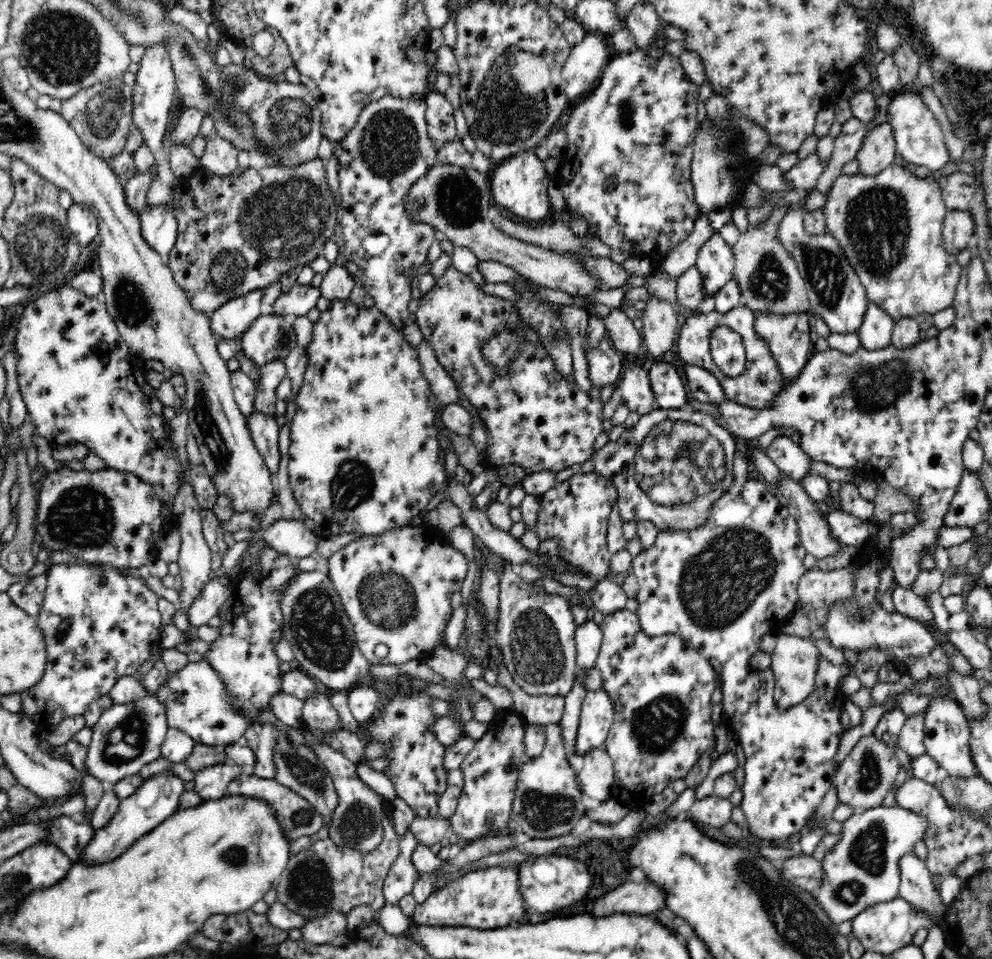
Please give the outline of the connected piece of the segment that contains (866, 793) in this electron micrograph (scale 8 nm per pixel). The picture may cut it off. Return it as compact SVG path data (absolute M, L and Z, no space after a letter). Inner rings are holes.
M862 736L835 772L834 785L838 800L852 805L857 811L880 806L887 794L888 786L894 783L900 763L892 748L876 737Z

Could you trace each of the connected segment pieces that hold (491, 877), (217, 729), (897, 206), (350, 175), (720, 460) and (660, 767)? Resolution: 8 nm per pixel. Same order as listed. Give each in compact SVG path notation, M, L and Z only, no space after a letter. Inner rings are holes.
M488 868L471 871L450 881L424 902L417 903L412 915L418 924L441 927L466 927L478 930L506 927L510 920L521 920L523 898L519 893L514 868Z
M206 659L188 662L182 670L170 674L167 682L169 694L165 700L166 721L197 743L224 749L228 744L242 743L251 718L236 705L236 695L228 689L222 675Z
M893 163L876 177L862 177L862 175L858 174L855 176L847 176L841 174L841 176L836 178L833 188L830 190L830 194L826 195L826 197L827 201L824 212L827 225L831 230L832 237L838 241L842 253L846 255L847 261L859 276L861 283L865 286L869 302L881 308L886 314L889 314L895 323L906 317L916 318L916 316L924 314L924 312L933 315L935 312L953 304L957 284L960 280L961 267L956 262L956 256L949 254L943 248L942 230L947 208L942 198L942 191L939 188L937 176L930 175L926 178L918 178L918 176L915 176L914 173L912 174L910 170L907 170L905 164L898 166L898 164Z
M411 94L408 98L386 95L369 104L357 118L354 128L334 148L334 154L340 161L342 218L339 224L344 231L344 258L359 266L365 294L372 297L375 307L389 320L392 328L399 332L410 324L412 314L408 311L408 303L412 301L412 276L426 260L434 242L435 230L426 224L412 222L403 207L403 196L418 178L422 178L434 166L437 157L438 145L427 132L426 110L424 95ZM370 234L385 234L390 241L386 250L378 256L370 256L362 247L362 240Z
M656 408L645 412L615 442L596 449L589 460L593 472L614 481L623 524L651 522L659 532L676 532L706 525L712 506L730 484L734 456L741 446L742 442L710 413Z
M628 610L608 614L602 624L603 642L596 662L601 672L602 686L613 700L616 720L603 746L612 757L615 787L627 790L631 796L648 800L660 794L671 782L686 774L713 741L710 694L716 688L714 669L693 645L676 634L648 636L640 629L640 620Z

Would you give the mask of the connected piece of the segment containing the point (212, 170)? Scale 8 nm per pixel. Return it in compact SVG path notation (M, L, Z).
M214 135L213 140L209 143L209 148L199 158L199 165L209 174L228 177L238 167L239 155L234 145Z

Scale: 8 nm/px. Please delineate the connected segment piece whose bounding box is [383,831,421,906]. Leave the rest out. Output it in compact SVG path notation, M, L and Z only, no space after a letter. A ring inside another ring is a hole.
M408 831L399 843L398 859L392 864L383 884L386 902L392 906L399 906L399 902L404 896L412 894L414 884L420 880L421 874L412 861L412 854L417 846L412 833Z

